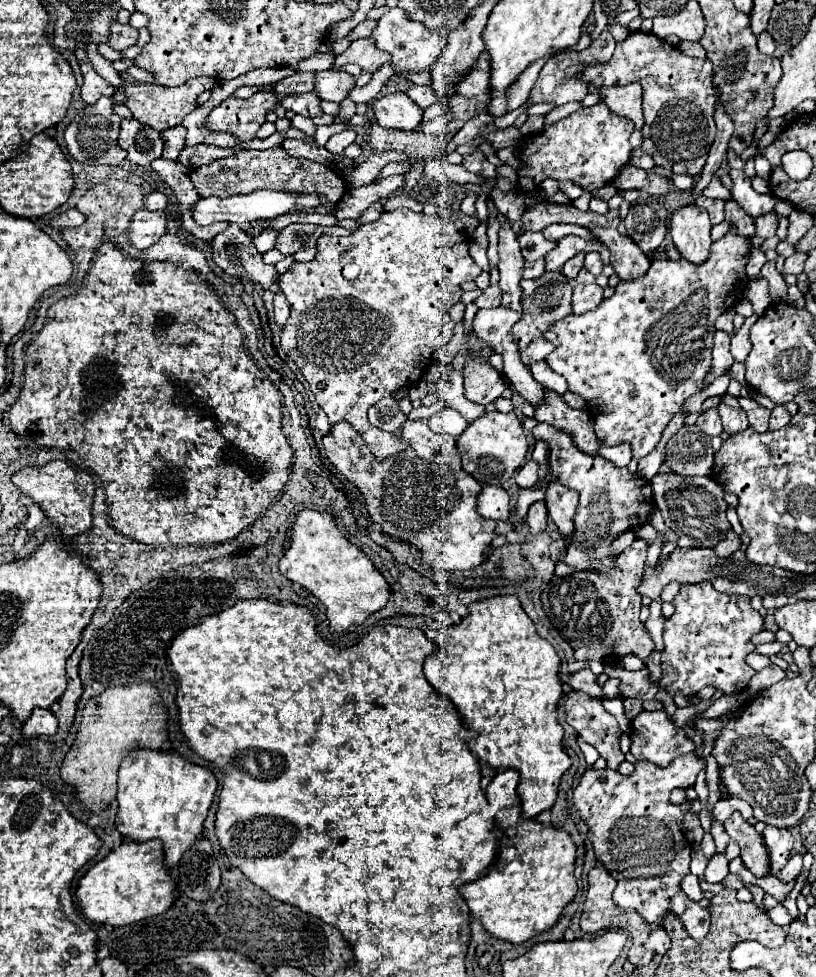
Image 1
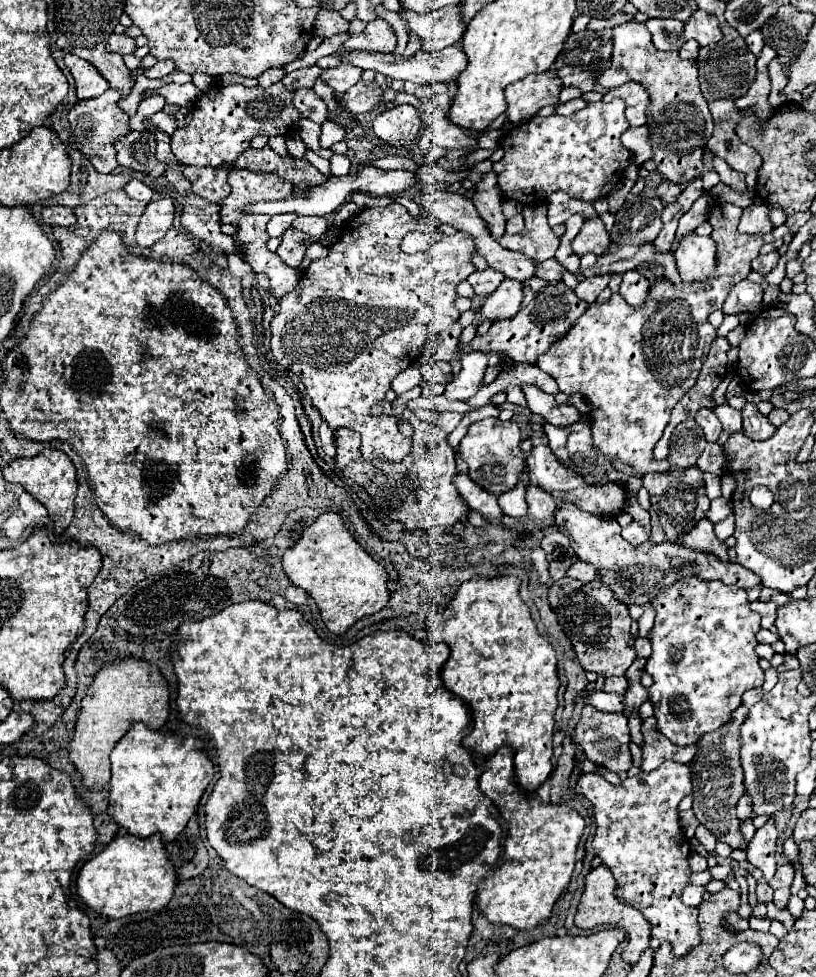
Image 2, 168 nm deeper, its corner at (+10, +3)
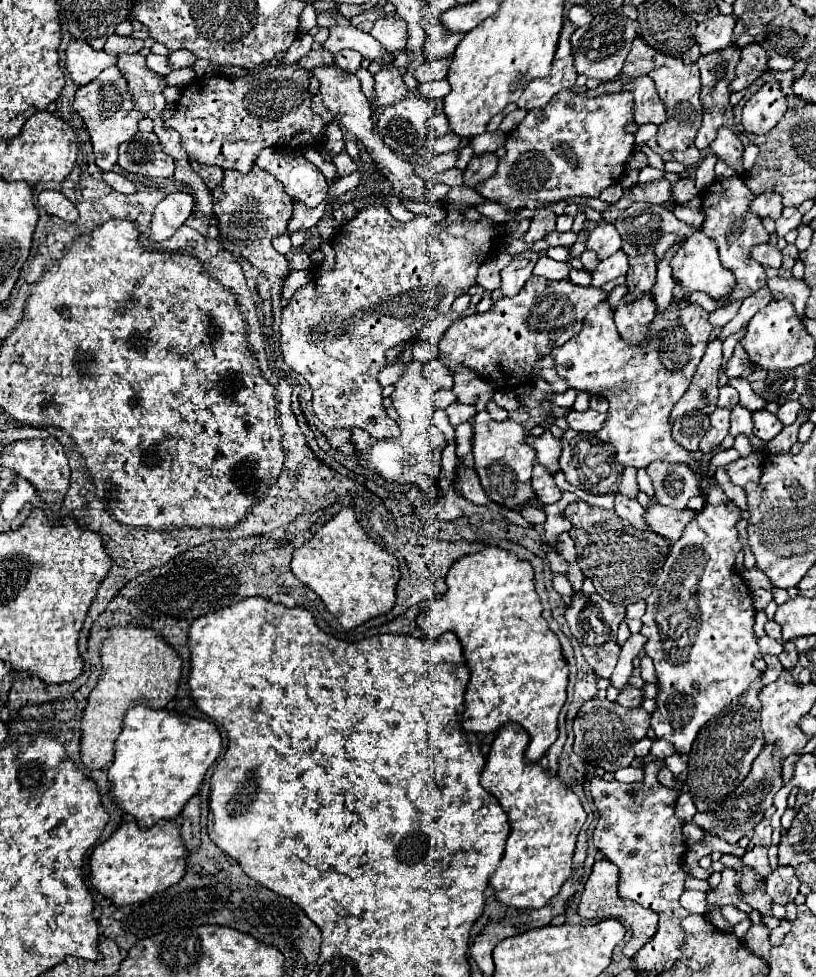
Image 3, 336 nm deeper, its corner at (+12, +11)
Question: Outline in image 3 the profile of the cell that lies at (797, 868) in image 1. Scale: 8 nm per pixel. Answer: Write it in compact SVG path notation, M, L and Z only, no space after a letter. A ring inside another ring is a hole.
M778 867L766 877L766 893L772 897L774 903L780 905L794 901L794 897L798 895L798 887L800 881L794 875L792 867Z

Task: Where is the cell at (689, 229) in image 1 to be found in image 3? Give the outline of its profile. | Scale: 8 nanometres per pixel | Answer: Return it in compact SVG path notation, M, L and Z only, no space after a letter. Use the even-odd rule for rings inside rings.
M702 231L694 233L686 243L682 243L682 247L672 257L670 267L672 267L674 281L680 283L680 287L684 289L684 297L680 301L688 301L690 293L702 291L702 293L710 295L714 301L726 303L734 285L736 285L734 275L720 265L720 259L718 259L718 253L716 253L716 243L710 237L706 237Z

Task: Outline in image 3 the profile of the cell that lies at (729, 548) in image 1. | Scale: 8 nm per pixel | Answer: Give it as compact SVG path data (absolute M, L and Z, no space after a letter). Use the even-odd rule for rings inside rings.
M650 503L644 513L646 525L670 543L676 543L682 537L682 531L692 517L696 517L696 511L692 509L670 509L658 503Z

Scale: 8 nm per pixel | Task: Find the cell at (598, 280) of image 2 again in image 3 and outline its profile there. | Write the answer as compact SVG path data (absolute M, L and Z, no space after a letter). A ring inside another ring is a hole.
M616 251L612 257L600 261L600 265L592 271L592 287L602 287L604 283L626 275L628 265L628 255L624 251Z

